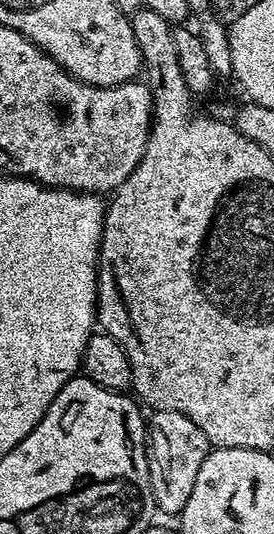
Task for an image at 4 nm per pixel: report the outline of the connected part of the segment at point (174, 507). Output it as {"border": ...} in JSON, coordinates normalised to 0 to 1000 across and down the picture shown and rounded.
{"border":[[[566,768],[544,777],[533,860],[562,946],[588,961],[595,955],[606,963],[661,964],[672,944],[686,944],[686,929],[701,929],[730,869],[745,869],[770,841],[745,809],[730,809],[730,801],[715,801],[686,779],[609,768]]]}

